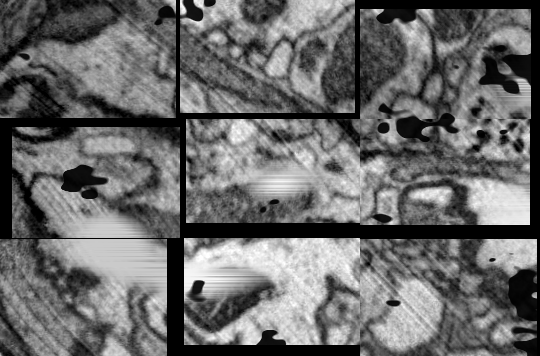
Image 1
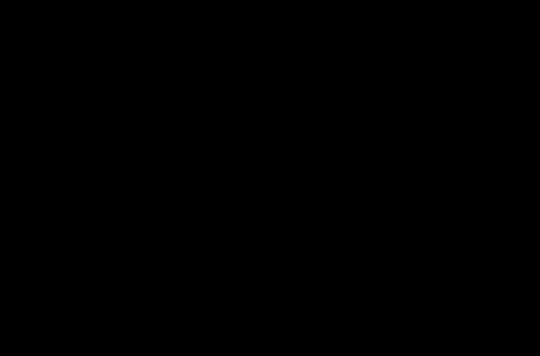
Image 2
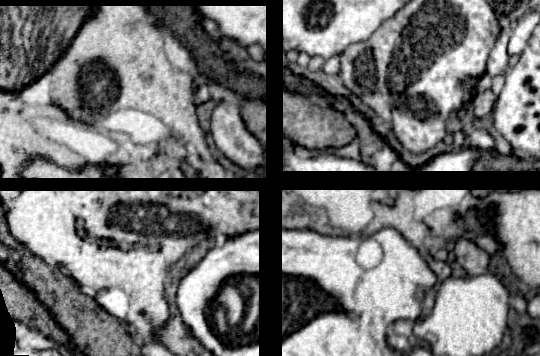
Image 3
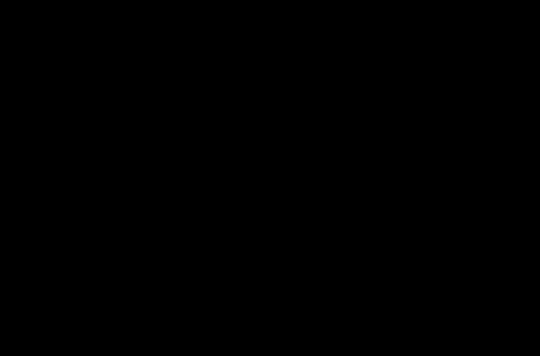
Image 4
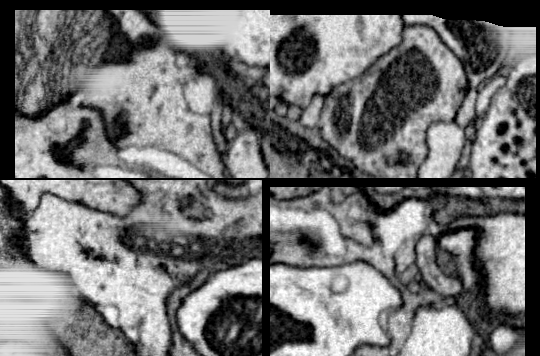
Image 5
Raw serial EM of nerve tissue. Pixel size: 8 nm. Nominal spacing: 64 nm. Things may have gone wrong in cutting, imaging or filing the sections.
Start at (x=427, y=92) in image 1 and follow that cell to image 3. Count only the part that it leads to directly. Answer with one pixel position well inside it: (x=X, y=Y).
(x=498, y=61)

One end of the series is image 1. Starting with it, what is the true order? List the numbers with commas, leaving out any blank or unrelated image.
1, 5, 3

